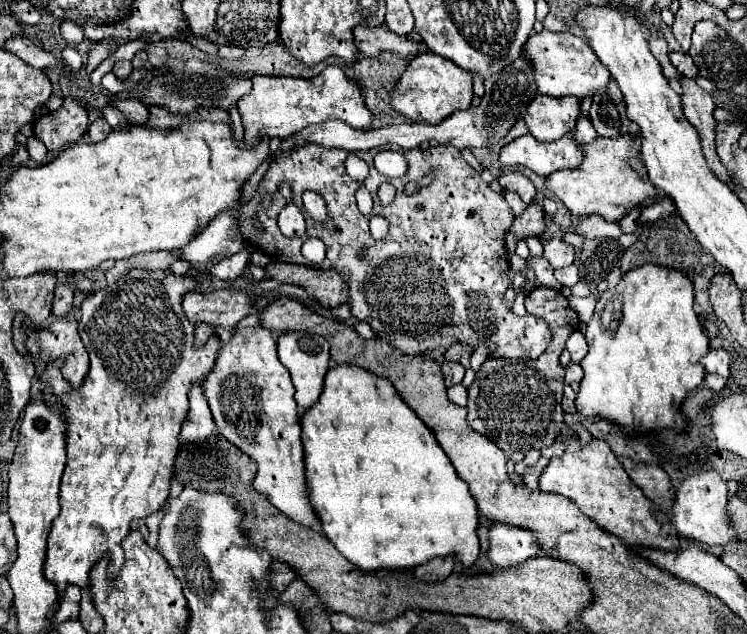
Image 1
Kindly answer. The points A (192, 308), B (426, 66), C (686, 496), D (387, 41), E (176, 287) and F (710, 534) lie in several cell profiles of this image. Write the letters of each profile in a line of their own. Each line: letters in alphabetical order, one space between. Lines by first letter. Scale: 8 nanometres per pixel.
A
B
C F
D
E

